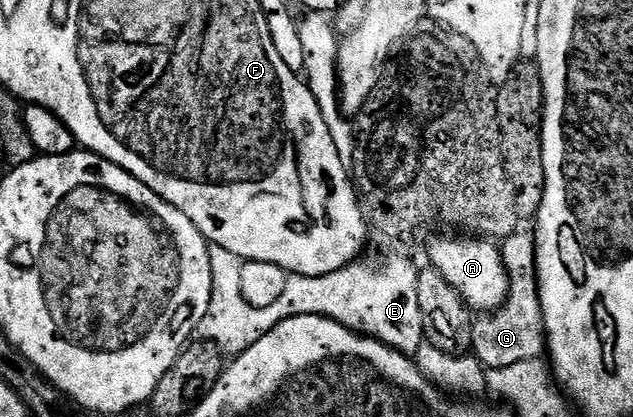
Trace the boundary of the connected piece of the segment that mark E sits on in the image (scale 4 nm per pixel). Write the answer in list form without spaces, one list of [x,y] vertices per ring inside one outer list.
[[[210,245],[209,260],[211,266],[211,304],[203,316],[203,320],[197,326],[197,334],[204,341],[212,343],[213,346],[225,356],[236,356],[247,352],[251,344],[255,344],[267,332],[271,332],[288,318],[295,316],[323,316],[335,320],[339,324],[352,330],[355,334],[364,334],[366,338],[373,338],[376,342],[381,342],[384,346],[390,346],[392,350],[397,350],[400,354],[413,356],[423,343],[425,333],[423,324],[419,316],[419,296],[415,296],[417,287],[418,271],[412,270],[403,259],[397,258],[394,262],[389,262],[386,266],[381,266],[376,270],[373,266],[364,266],[361,260],[331,272],[327,276],[315,276],[308,278],[302,274],[295,274],[287,280],[287,286],[283,288],[283,296],[275,300],[275,304],[267,304],[267,308],[255,308],[243,300],[243,292],[239,288],[239,272],[241,271],[242,259],[236,258],[227,248],[219,248]]]

